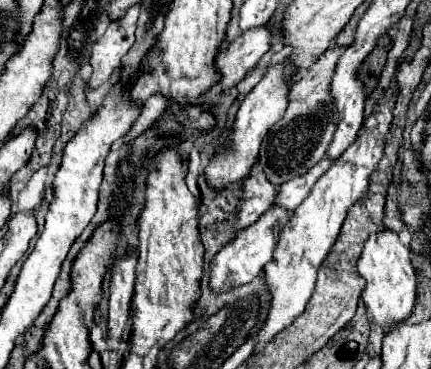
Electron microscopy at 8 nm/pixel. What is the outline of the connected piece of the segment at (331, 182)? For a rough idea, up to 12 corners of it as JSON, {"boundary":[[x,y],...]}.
{"boundary":[[390,111],[314,183],[264,267],[254,353],[304,311],[348,209],[384,157]]}

